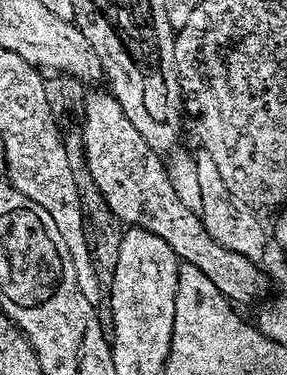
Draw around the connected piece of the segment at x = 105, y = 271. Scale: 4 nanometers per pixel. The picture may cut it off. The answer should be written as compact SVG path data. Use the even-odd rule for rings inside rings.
M79 123L63 127L62 144L65 146L65 157L68 159L69 170L72 171L73 185L76 186L77 197L80 201L81 230L88 249L91 277L94 276L96 290L97 322L105 336L111 337L115 330L115 322L111 312L112 283L116 274L117 259L120 258L120 242L122 232L108 204L104 201L99 187L93 181L92 172L88 170L87 156L84 154L83 130Z

